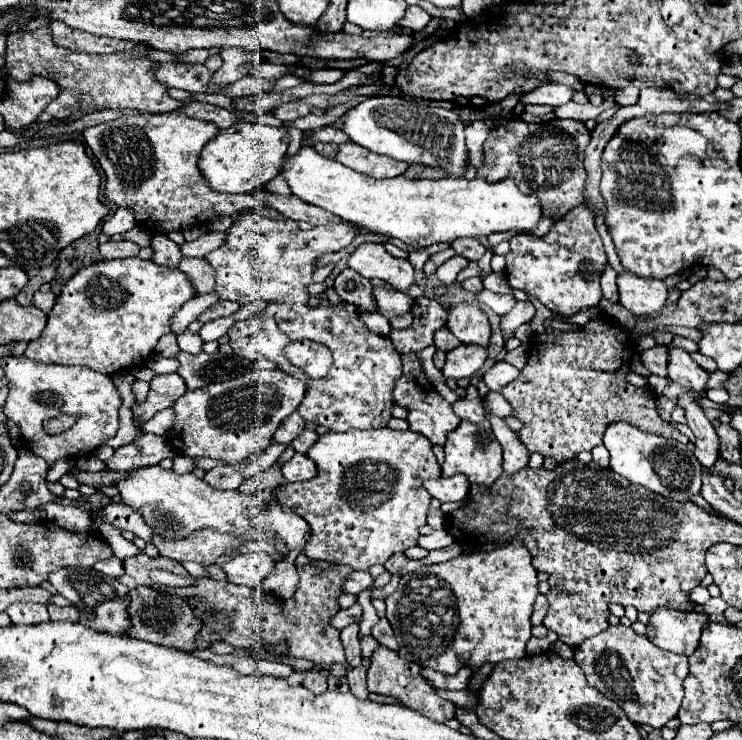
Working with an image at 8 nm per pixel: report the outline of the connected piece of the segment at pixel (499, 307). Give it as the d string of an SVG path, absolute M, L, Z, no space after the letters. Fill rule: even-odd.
M480 290L474 294L474 298L482 304L486 304L488 308L492 308L498 316L504 316L512 310L512 306L516 304L512 294L496 294L496 292L488 292L488 290Z

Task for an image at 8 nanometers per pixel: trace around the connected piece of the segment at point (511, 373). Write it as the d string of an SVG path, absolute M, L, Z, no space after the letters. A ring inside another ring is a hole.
M496 362L492 368L488 368L488 370L484 372L484 382L486 382L486 386L488 386L490 390L498 392L498 390L504 388L506 384L514 382L518 376L520 376L520 370L514 368L512 364L508 364L508 362Z

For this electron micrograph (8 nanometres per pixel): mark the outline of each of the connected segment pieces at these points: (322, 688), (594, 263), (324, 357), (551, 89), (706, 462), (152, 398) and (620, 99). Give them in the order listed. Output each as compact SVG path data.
M306 672L304 686L306 686L306 690L310 690L312 694L320 694L320 692L326 692L326 690L328 690L326 678L324 678L320 672Z
M586 206L572 208L546 236L514 236L510 240L510 252L506 254L508 284L538 298L558 316L574 316L582 308L594 308L600 304L600 276L606 266L608 256L594 226L594 216Z
M310 340L304 342L294 342L286 348L286 358L302 368L306 372L306 376L310 376L312 380L324 378L328 374L328 370L332 368L332 352L322 346L322 344L314 344Z
M544 84L528 94L522 96L524 104L548 104L548 106L560 106L568 104L574 96L574 90L568 86L556 86L556 84Z
M684 392L678 398L678 404L686 410L686 424L690 426L690 430L696 436L696 450L694 456L702 462L702 466L710 466L716 462L718 454L720 454L720 440L718 434L712 426L712 422L704 416L702 408L696 404L700 396L696 392Z
M160 374L150 382L150 392L146 402L136 404L132 410L138 418L148 420L156 412L170 408L184 392L186 392L186 384L178 374Z
M628 86L617 90L615 101L617 105L628 106L636 104L639 98L639 89L634 86Z

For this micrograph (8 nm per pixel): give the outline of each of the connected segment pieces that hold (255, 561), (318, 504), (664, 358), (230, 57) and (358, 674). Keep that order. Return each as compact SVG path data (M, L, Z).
M264 552L242 554L222 564L228 582L250 586L250 588L260 588L260 584L268 578L272 568L274 568L274 560Z
M352 430L352 432L328 432L306 452L318 466L318 474L308 482L282 484L278 498L282 508L298 512L308 524L314 536L306 544L306 556L312 560L326 560L332 564L346 564L354 570L370 570L374 564L384 564L392 554L406 552L416 546L420 526L426 524L432 496L424 488L424 480L440 478L440 464L432 452L432 444L426 436L412 430Z
M658 344L658 346L642 352L642 364L652 374L658 374L658 376L668 376L668 372L666 372L668 360L670 360L670 348L664 344Z
M228 48L228 50L222 50L220 56L224 58L224 66L220 70L214 72L212 76L212 82L218 86L224 86L224 84L230 84L238 78L244 78L250 74L252 66L256 62L260 62L260 54L258 52L252 52L252 50L240 50L240 48Z
M360 666L360 668L352 668L348 674L346 674L346 680L350 684L350 692L358 698L358 700L368 700L368 688L366 688L366 668Z

